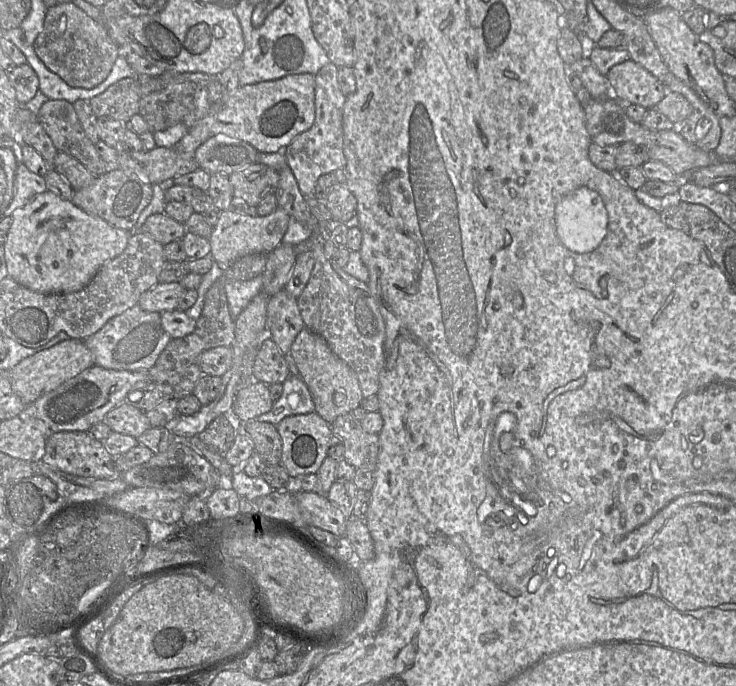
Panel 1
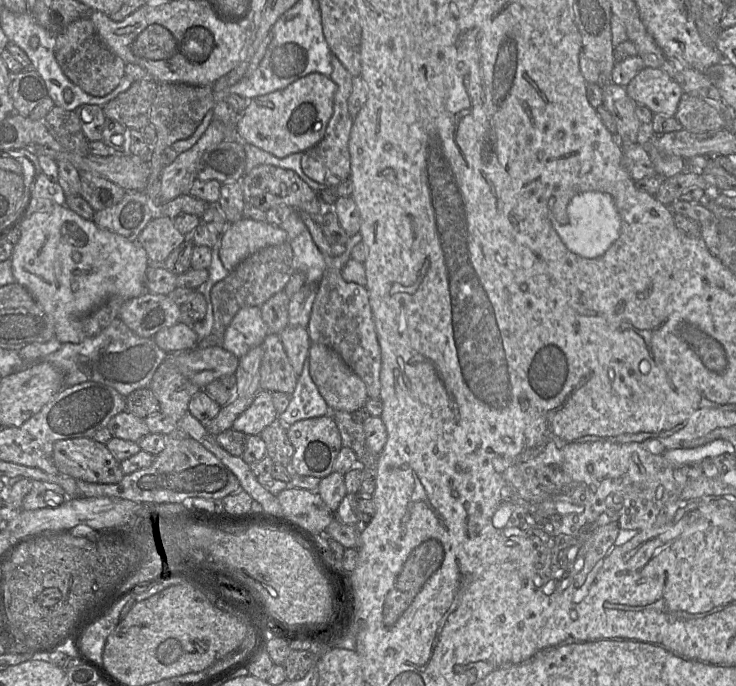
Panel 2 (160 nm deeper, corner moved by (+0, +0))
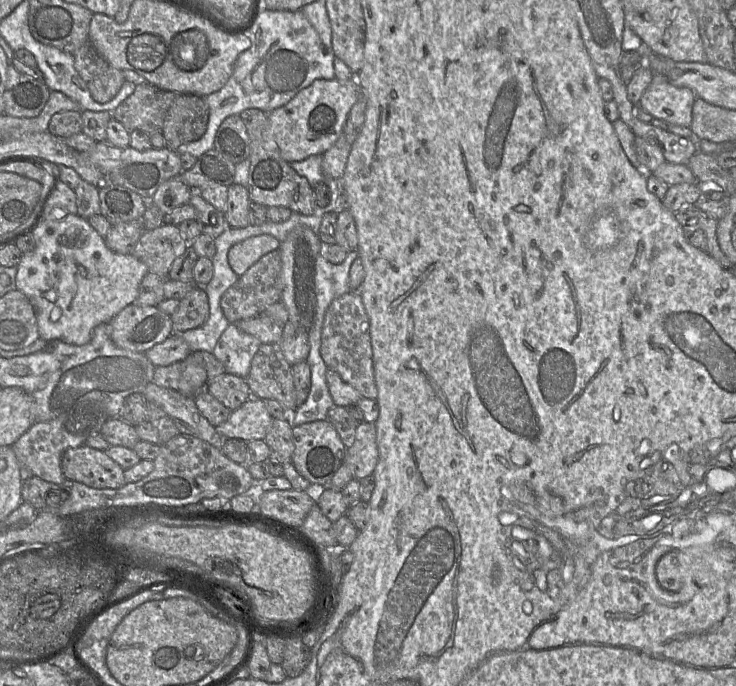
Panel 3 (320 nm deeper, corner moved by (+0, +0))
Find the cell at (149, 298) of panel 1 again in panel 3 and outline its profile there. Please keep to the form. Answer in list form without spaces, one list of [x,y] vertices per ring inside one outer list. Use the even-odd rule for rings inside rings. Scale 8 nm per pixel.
[[[132,303],[111,320],[110,337],[120,348],[145,353],[174,333],[171,316],[157,306]]]

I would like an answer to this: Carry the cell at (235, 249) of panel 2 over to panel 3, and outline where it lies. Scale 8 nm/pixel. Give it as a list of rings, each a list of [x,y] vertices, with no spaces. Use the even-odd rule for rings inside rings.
[[[270,234],[249,237],[233,245],[228,251],[228,262],[240,277],[265,254],[280,247],[280,241]]]

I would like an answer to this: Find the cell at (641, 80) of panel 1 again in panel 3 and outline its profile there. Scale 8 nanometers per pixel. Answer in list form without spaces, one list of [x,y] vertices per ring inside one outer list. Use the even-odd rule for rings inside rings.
[[[654,74],[637,105],[642,106],[653,118],[668,123],[690,127],[693,104],[698,96],[686,87],[671,84],[664,75]]]

